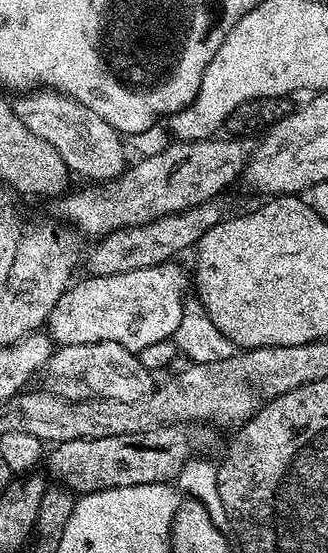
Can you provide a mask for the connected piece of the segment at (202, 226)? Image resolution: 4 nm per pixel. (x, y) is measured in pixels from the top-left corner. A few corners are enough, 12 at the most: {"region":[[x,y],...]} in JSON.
{"region":[[224,197],[106,234],[95,278],[174,261],[230,217]]}

